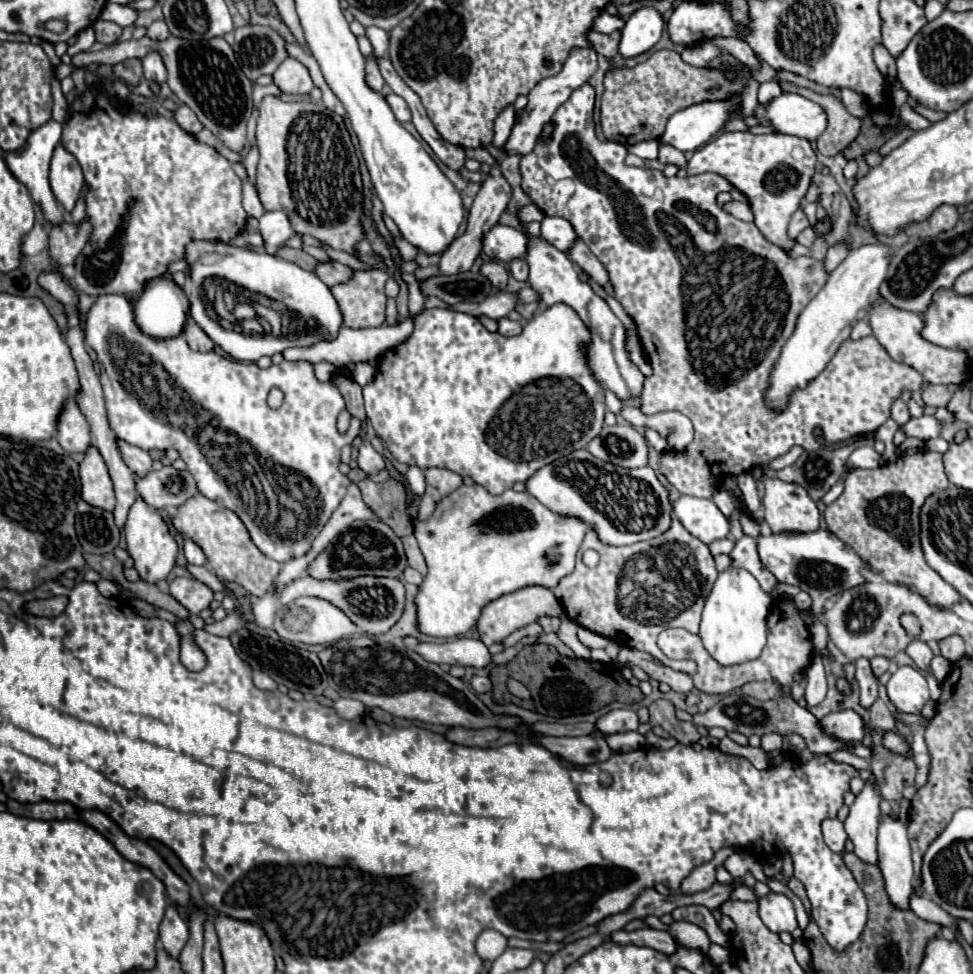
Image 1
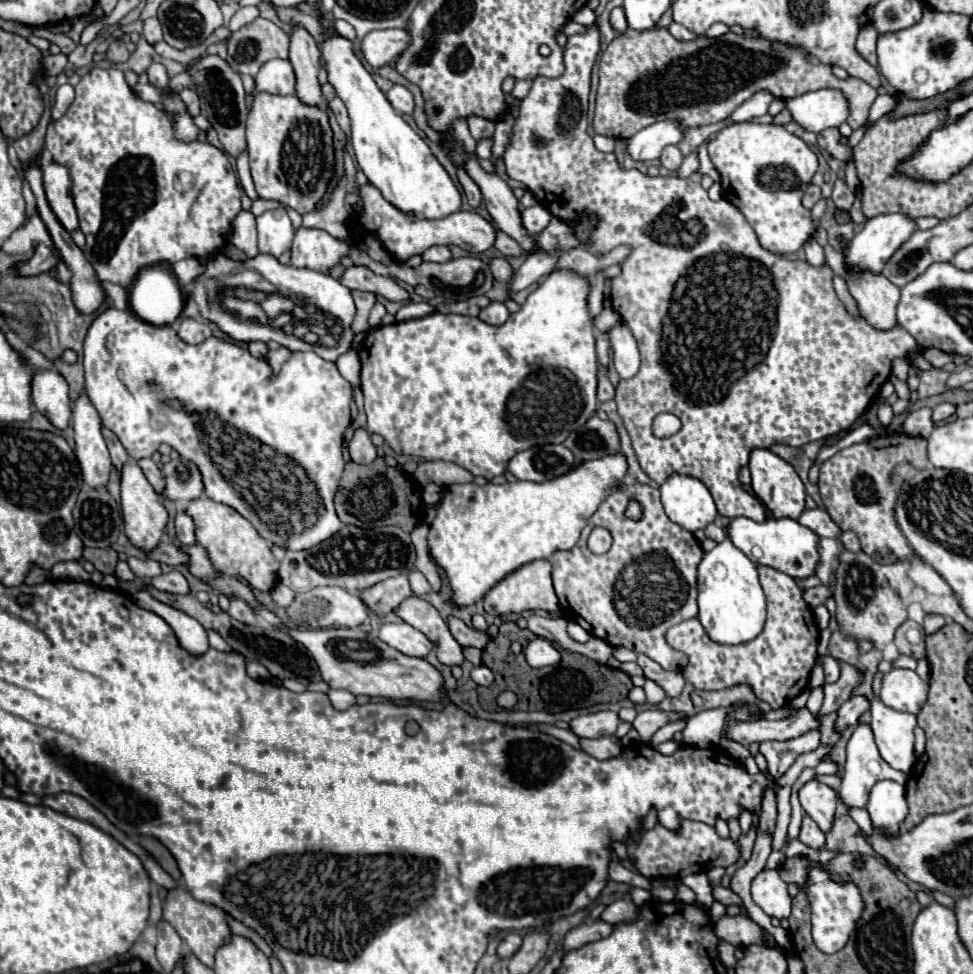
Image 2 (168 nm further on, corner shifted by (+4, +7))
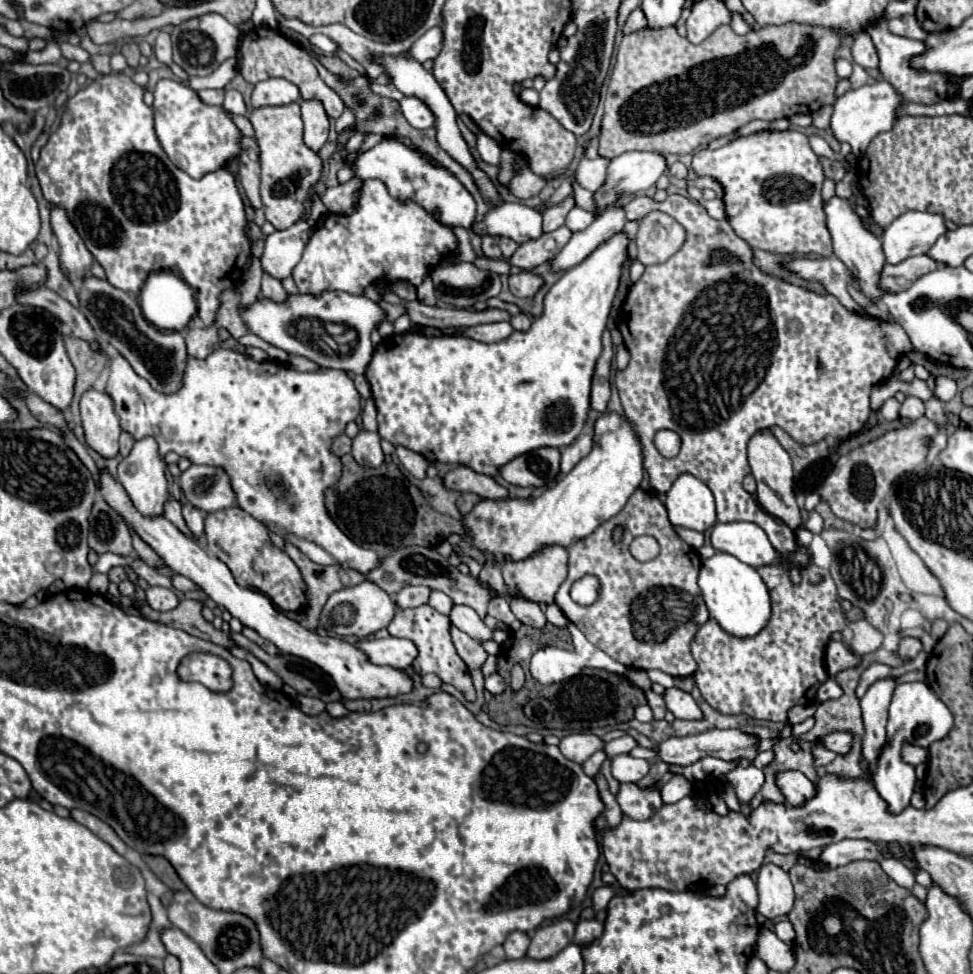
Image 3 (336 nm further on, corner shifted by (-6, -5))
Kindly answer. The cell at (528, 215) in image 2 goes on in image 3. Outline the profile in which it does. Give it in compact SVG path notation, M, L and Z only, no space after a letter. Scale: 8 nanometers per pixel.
M501 202L491 206L485 218L481 222L475 222L471 230L477 236L493 236L493 238L507 236L521 244L539 238L543 234L541 220L543 220L541 214L525 204Z

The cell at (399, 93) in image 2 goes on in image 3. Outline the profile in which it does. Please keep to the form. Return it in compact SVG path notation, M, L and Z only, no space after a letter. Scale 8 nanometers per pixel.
M405 96L401 100L401 110L407 118L407 122L413 126L413 128L431 128L435 118L433 118L433 112L429 110L429 106L425 106L425 102L421 102L419 98L409 98Z

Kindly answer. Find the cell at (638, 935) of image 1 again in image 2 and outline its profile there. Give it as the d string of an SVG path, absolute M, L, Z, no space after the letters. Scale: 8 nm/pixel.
M603 920L591 922L591 924L581 924L581 926L577 926L577 928L567 932L567 936L563 940L563 948L565 950L575 950L575 948L579 948L579 946L583 946L587 942L595 942L599 938L607 938L607 934L611 934L613 928L615 928L613 924L603 922Z

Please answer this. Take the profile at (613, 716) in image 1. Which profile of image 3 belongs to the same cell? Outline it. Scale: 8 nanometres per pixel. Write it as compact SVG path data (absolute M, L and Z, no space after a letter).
M569 734L569 736L561 738L559 750L561 750L561 754L565 754L565 758L569 758L577 764L583 764L593 752L603 750L603 742L601 742L601 738L597 738L593 734Z

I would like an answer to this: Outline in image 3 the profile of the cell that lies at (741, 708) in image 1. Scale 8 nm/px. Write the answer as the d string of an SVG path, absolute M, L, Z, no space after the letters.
M621 736L617 740L611 740L607 746L603 746L603 752L607 758L615 758L617 754L627 754L637 746L637 742L631 736Z

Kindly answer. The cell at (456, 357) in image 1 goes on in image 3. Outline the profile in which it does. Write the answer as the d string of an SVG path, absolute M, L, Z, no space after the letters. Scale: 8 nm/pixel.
M621 230L617 234L613 234L609 240L605 240L601 246L597 246L597 250L593 250L581 264L569 268L559 282L555 282L551 286L551 290L545 296L545 310L543 314L531 324L531 328L527 332L513 332L509 338L495 342L495 344L485 344L485 342L477 342L471 338L463 338L463 336L435 336L435 338L427 338L421 332L405 332L405 334L393 334L389 338L385 338L373 354L373 360L367 366L365 378L369 380L371 392L373 392L373 400L377 404L377 420L379 420L379 436L389 440L393 446L405 446L421 456L425 456L429 462L443 462L443 464L463 464L473 468L475 472L487 474L487 476L495 476L497 468L507 464L509 460L531 452L535 448L541 446L569 446L583 430L583 424L587 420L587 412L589 412L589 392L591 392L591 376L595 370L595 362L601 354L601 334L605 330L607 324L607 316L619 286L619 278L621 278L621 268L623 262L627 260L627 248L629 248L629 236Z

